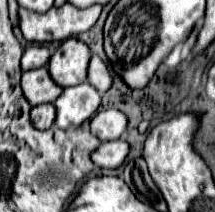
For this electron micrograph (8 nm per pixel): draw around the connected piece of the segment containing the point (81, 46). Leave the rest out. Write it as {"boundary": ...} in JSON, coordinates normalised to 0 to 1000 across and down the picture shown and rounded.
{"boundary":[[[330,175],[302,184],[274,212],[274,231],[237,259],[219,325],[237,373],[274,410],[330,410],[405,373],[405,288],[414,288],[414,222],[386,193]]]}

